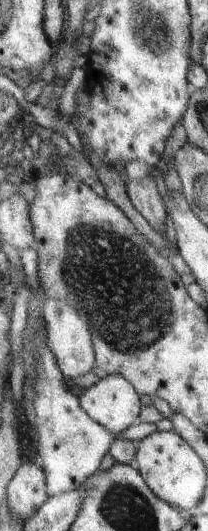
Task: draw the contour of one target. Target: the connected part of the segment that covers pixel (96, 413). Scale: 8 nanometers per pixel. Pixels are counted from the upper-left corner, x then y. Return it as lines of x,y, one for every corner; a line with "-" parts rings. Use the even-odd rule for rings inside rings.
113,374
100,380
81,396
83,408
94,418
107,426
113,434
121,434
127,428
141,421
141,396
123,374

